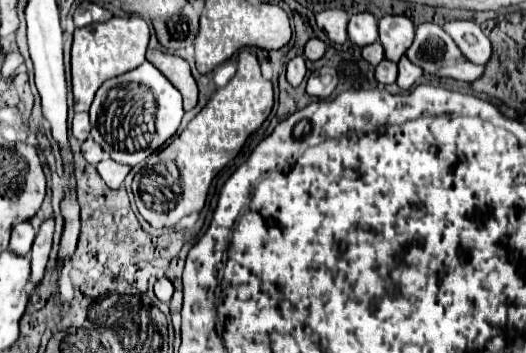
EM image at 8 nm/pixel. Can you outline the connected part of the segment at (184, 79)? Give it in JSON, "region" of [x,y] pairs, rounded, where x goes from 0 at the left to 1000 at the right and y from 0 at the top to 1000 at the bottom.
{"region":[[[279,139],[279,173],[291,178],[329,235],[329,246],[348,269],[348,309],[363,314],[375,292],[375,235],[363,218],[356,173],[298,139]]]}

